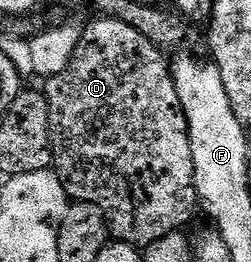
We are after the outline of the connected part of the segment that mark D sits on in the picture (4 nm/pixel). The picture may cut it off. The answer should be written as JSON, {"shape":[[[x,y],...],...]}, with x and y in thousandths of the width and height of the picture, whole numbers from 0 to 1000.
{"shape":[[[398,61],[394,69],[371,69],[367,80],[347,80],[335,92],[335,126],[327,145],[311,160],[311,191],[295,191],[295,221],[279,221],[279,240],[263,248],[263,267],[247,267],[247,282],[227,290],[187,294],[183,328],[171,324],[167,347],[179,374],[191,382],[191,416],[199,420],[199,542],[207,546],[207,641],[219,653],[223,676],[247,695],[247,710],[267,725],[275,752],[291,767],[323,779],[355,779],[375,786],[398,805],[398,824],[414,840],[414,859],[426,863],[442,912],[478,916],[494,931],[538,931],[546,939],[586,939],[629,924],[629,908],[661,908],[661,893],[681,885],[721,882],[737,863],[733,851],[765,824],[765,790],[785,790],[789,752],[781,744],[781,698],[773,695],[773,603],[765,599],[765,576],[757,573],[757,527],[749,523],[749,469],[733,462],[733,427],[717,416],[717,378],[709,374],[709,344],[685,313],[685,282],[673,240],[657,229],[657,214],[641,187],[610,172],[598,156],[554,126],[550,115],[534,115],[534,99],[506,95],[494,84],[458,76],[450,65]]]}

